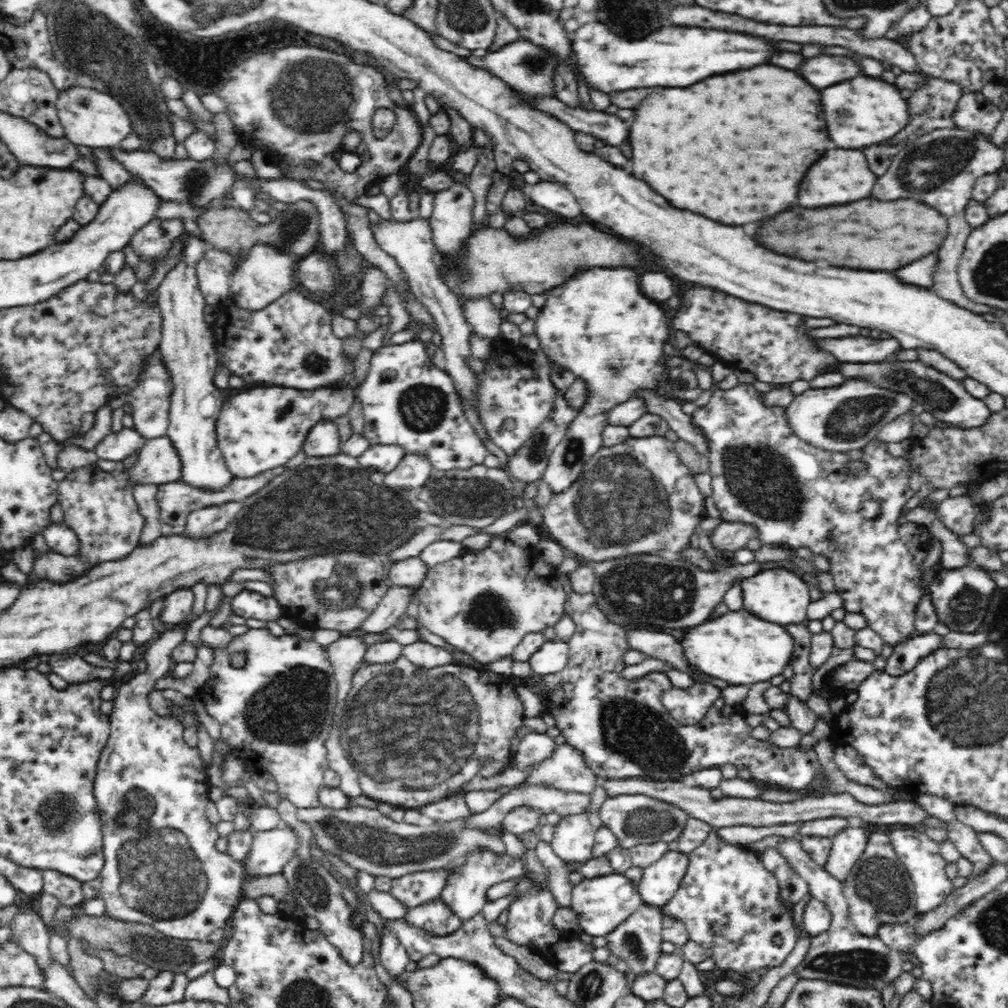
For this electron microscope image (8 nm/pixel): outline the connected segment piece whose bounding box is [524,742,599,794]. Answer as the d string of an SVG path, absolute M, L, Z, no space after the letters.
M567 742L558 744L548 758L528 767L524 783L532 786L547 784L564 792L592 794L599 779L582 756Z

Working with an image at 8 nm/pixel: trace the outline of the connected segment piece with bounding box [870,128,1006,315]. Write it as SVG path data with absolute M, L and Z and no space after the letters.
M934 129L923 134L908 148L898 152L888 167L888 172L878 178L874 192L870 196L878 200L912 199L926 203L946 216L948 223L948 238L943 240L938 250L938 266L934 270L934 288L932 292L957 304L960 308L976 314L993 313L995 308L988 304L978 304L964 296L959 286L956 268L959 255L963 251L966 237L970 234L970 226L966 221L966 205L971 199L971 190L976 179L985 174L996 173L1002 166L1006 152L990 143L990 137L985 134L971 134L962 129Z

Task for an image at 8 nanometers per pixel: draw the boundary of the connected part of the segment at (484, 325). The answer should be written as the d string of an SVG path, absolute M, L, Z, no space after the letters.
M468 297L462 303L466 322L478 338L497 338L502 324L499 310L488 297Z

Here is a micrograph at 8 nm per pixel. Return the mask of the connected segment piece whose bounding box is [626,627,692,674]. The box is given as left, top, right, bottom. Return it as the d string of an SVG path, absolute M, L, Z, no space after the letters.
M635 627L626 631L626 637L631 649L646 653L648 658L666 661L672 668L689 674L692 664L686 660L682 646L674 636Z

